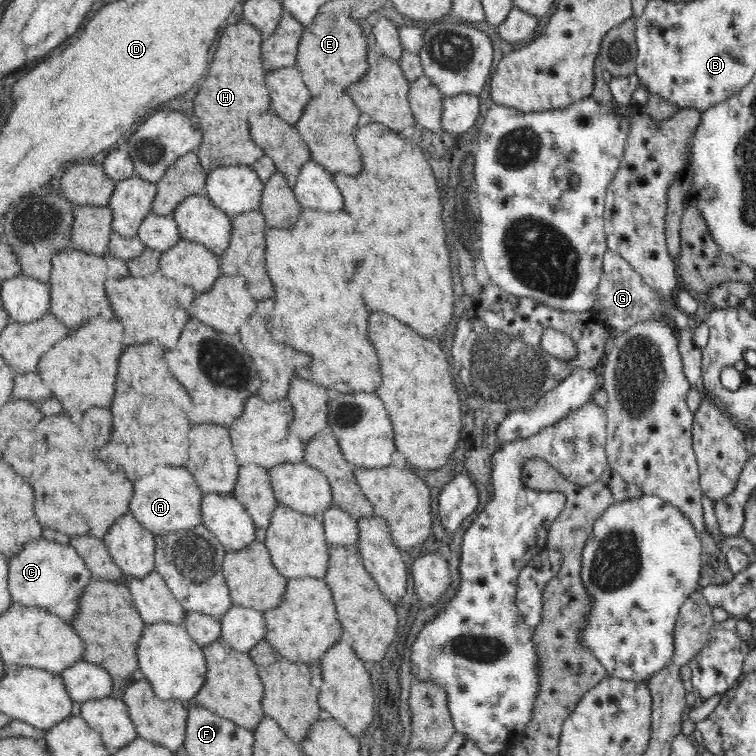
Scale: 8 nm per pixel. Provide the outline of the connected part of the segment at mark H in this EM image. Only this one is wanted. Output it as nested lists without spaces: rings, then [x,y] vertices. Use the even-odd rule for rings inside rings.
[[[248,22],[228,26],[222,36],[208,78],[194,98],[194,114],[198,116],[202,144],[194,151],[206,173],[218,166],[244,165],[251,167],[264,156],[264,151],[251,139],[248,115],[270,108],[266,76],[260,60],[261,32]]]

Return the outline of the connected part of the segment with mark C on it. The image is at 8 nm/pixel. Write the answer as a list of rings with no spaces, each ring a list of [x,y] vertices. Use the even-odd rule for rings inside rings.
[[[44,538],[28,540],[20,553],[9,557],[8,564],[8,590],[13,602],[44,609],[72,625],[77,601],[92,576],[84,559],[71,545]]]

